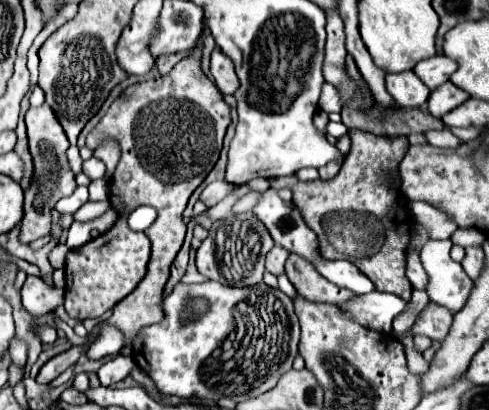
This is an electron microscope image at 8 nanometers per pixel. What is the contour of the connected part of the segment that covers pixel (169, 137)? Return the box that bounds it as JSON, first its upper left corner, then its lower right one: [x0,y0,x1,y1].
[36,25,230,383]

